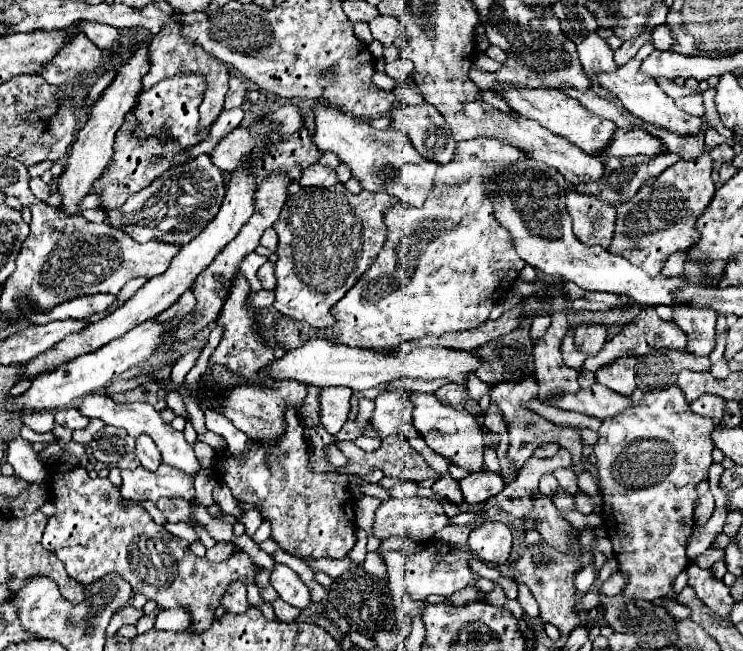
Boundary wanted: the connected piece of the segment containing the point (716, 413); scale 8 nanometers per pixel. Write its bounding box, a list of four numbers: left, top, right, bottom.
[690,394,726,420]

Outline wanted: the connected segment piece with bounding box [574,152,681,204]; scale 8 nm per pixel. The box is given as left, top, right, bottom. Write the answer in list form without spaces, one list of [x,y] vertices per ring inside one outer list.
[[[665,153],[658,156],[632,156],[632,158],[612,158],[606,164],[606,174],[600,182],[594,184],[578,184],[574,186],[580,192],[590,192],[592,196],[600,196],[610,200],[612,204],[620,204],[630,200],[640,186],[648,178],[660,176],[669,166],[679,161],[676,153]]]

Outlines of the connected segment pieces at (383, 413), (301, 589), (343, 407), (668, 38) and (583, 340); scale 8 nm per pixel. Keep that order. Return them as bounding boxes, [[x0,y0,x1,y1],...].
[[372,388,412,438],[270,564,310,608],[320,388,350,436],[652,26,674,50],[574,322,608,356]]

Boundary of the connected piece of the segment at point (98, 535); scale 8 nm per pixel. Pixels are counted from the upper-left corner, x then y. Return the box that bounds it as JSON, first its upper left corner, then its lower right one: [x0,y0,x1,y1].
[42,466,256,632]

